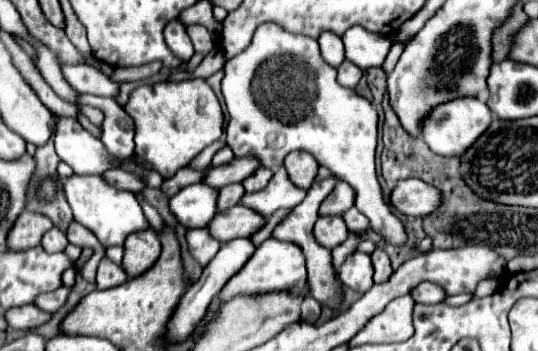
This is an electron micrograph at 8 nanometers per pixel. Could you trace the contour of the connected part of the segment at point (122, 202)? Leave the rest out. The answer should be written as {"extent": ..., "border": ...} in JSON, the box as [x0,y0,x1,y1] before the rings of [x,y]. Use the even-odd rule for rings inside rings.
{"extent":[63,174,149,248],"border":[[[73,174],[71,178],[67,178],[63,182],[63,190],[65,190],[67,202],[71,204],[73,218],[79,224],[83,224],[85,228],[89,228],[105,248],[123,246],[125,238],[131,232],[149,228],[149,222],[143,216],[143,210],[137,202],[135,194],[115,188],[103,176],[77,176],[77,174]]]}

